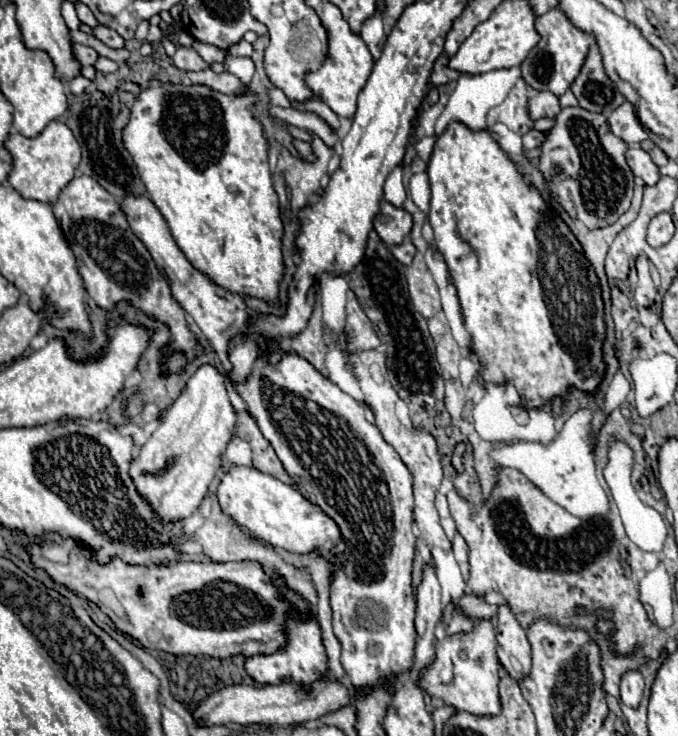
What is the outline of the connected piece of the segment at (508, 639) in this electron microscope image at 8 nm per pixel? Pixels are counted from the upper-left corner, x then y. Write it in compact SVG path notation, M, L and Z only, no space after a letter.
M508 604L500 606L496 616L498 622L498 658L504 670L510 674L512 680L522 682L530 674L532 658L530 658L530 642L526 638L526 630L518 624L516 616L512 614Z

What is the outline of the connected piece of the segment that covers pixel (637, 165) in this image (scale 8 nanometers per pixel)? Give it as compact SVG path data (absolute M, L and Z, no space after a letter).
M632 146L626 152L626 160L628 160L632 172L636 176L640 176L646 182L646 186L654 186L660 180L658 166L652 162L652 158L648 156L648 152L644 152L640 146Z

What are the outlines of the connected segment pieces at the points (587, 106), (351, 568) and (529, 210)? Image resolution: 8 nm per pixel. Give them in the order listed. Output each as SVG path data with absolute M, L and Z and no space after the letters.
M596 44L590 46L586 62L572 84L572 92L584 110L598 112L604 116L608 116L612 108L618 108L624 102L624 96L620 94L620 90L604 72L600 50Z
M284 352L278 364L258 358L250 378L236 386L236 392L248 404L266 440L270 440L286 472L312 504L318 504L344 532L348 552L332 560L340 566L332 578L330 606L334 612L334 632L342 644L342 666L354 688L378 686L382 678L396 674L396 684L402 674L412 668L414 660L414 594L412 594L412 558L416 536L412 534L412 474L400 460L398 452L380 436L380 430L364 418L362 406L336 384L322 376L308 360L294 352Z
M450 122L446 126L446 130L436 136L434 142L434 150L428 162L428 180L430 180L430 212L428 212L428 222L434 230L434 246L436 250L442 254L446 266L448 266L448 274L450 274L450 282L456 288L458 300L460 300L460 308L462 308L462 322L464 328L470 332L472 340L470 340L470 350L472 354L478 356L478 364L480 364L480 378L486 384L496 384L496 386L516 386L518 394L520 394L520 406L524 410L532 410L532 408L542 408L548 402L554 402L556 398L564 400L570 392L570 388L576 388L580 392L588 392L588 394L596 394L598 386L604 380L606 374L606 362L604 362L604 340L606 340L606 324L604 324L604 302L602 302L602 290L600 290L600 282L598 276L594 272L594 266L586 260L582 244L576 240L576 236L572 234L572 230L566 226L566 222L560 218L560 214L556 214L554 210L548 208L546 200L542 198L540 190L532 188L522 172L520 166L500 148L500 144L484 130L470 130L466 124L462 122Z

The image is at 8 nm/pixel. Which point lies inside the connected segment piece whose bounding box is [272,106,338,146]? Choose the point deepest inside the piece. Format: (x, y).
(313, 122)

